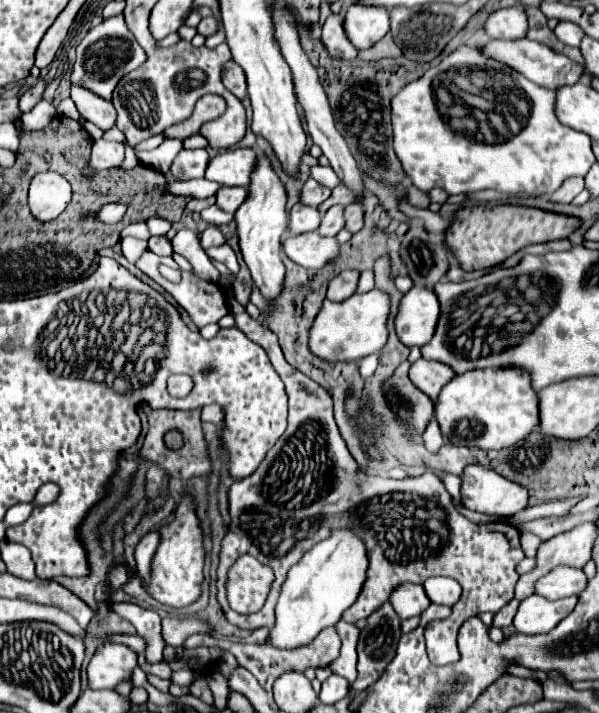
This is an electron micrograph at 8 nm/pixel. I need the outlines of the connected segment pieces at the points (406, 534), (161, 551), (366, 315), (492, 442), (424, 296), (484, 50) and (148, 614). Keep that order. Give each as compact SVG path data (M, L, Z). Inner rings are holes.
M230 301L230 313L234 315L236 327L248 339L252 339L254 343L258 343L266 349L274 369L278 371L278 375L282 377L282 381L286 385L290 413L288 413L288 429L276 441L276 445L268 451L268 455L264 457L264 461L260 463L256 473L252 473L250 477L242 479L242 481L234 481L228 489L230 525L228 525L226 537L222 539L220 563L216 569L216 575L218 575L216 601L220 604L226 618L233 625L241 629L248 629L248 631L258 629L258 627L272 627L274 605L280 595L280 585L284 583L288 569L300 561L300 557L306 553L306 547L312 547L318 541L322 541L324 537L328 537L328 533L332 529L352 529L352 533L356 533L364 541L364 545L368 549L370 565L368 565L368 577L364 581L364 587L362 587L358 599L354 601L354 605L350 609L344 611L342 619L348 623L354 623L358 619L366 619L372 611L376 611L388 599L390 591L400 583L424 583L430 575L452 577L462 585L462 597L452 607L452 614L448 619L435 620L426 626L424 637L428 658L434 665L456 663L460 659L458 645L456 645L458 627L468 617L478 615L482 611L498 613L514 597L514 585L518 581L518 573L514 571L514 567L524 559L518 529L504 523L504 521L476 525L476 523L468 521L466 517L462 517L454 509L450 493L444 489L440 477L432 471L426 471L424 475L420 475L416 479L400 479L400 481L380 477L380 475L362 473L358 463L352 459L350 451L346 449L346 443L336 427L336 421L332 415L330 393L324 387L320 387L316 381L312 381L310 377L306 377L304 373L300 373L298 369L294 369L292 365L286 363L286 359L280 351L276 333L272 333L262 321L252 319L246 313L244 305L240 305L238 301ZM242 553L248 553L248 555L256 557L260 563L270 565L276 575L264 607L252 615L241 615L233 611L226 601L226 595L224 595L226 571L236 561L236 557Z
M187 494L175 511L174 520L160 528L160 543L151 563L149 593L156 601L170 607L190 605L200 597L200 581L204 567L202 531L198 529L198 517L194 515L194 503Z
M372 289L368 293L354 293L352 297L348 297L342 303L332 303L332 301L324 301L322 309L318 311L318 315L312 321L312 329L310 329L310 339L308 345L312 349L312 353L324 361L358 361L366 355L378 353L386 339L388 339L388 331L386 331L386 317L388 317L388 309L390 309L390 299L386 293Z
M476 369L454 375L434 403L434 419L452 445L504 449L524 439L538 425L538 397L522 369Z
M412 287L400 301L394 319L396 335L406 347L422 347L432 335L440 315L440 305L432 289Z
M520 39L520 41L490 41L482 47L478 47L480 53L484 57L492 57L494 61L500 61L504 65L508 65L510 69L516 69L520 75L528 77L532 83L546 87L546 89L558 89L562 85L572 85L580 79L582 75L582 67L574 61L570 61L568 57L554 53L552 49L548 49L546 45L538 43L538 41L530 41L530 39Z
M110 603L108 609L128 619L136 627L138 635L146 641L146 651L144 651L146 659L150 663L160 663L162 651L166 647L166 641L162 637L162 627L160 627L160 615L152 609L144 609L134 603Z

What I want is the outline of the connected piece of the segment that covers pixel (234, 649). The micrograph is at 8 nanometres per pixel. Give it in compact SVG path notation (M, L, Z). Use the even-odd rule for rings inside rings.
M332 627L324 629L310 645L306 647L300 647L300 649L294 649L294 651L278 651L270 645L248 645L248 643L238 643L238 641L230 641L230 639L216 639L212 635L192 635L186 639L184 643L186 647L222 647L226 651L230 651L232 655L236 655L238 663L242 667L246 667L256 679L258 683L262 685L264 691L272 691L272 685L276 681L276 677L280 677L280 673L288 673L288 671L306 671L308 667L328 667L336 657L338 657L338 651L340 651L340 637L336 635L336 631Z

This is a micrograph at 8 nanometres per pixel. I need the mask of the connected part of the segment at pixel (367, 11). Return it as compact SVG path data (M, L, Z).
M352 5L344 17L344 31L358 51L370 49L390 31L388 11L384 7Z

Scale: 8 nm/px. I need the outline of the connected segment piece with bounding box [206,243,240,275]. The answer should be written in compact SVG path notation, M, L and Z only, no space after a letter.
M224 243L224 245L220 245L220 247L210 247L206 253L208 253L210 259L224 263L234 275L238 273L240 267L238 267L238 261L236 261L236 253L232 251L232 247L230 247L228 243Z

